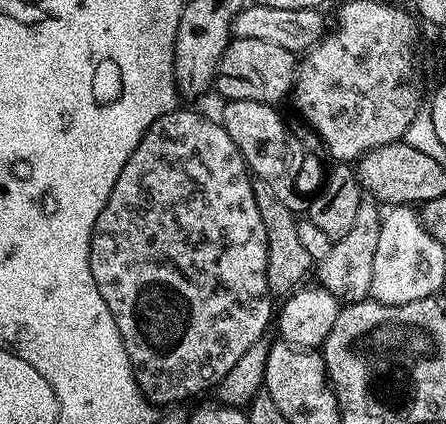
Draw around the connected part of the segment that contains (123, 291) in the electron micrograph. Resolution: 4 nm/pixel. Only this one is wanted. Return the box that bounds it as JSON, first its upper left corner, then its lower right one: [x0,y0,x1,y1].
[91,109,275,405]

